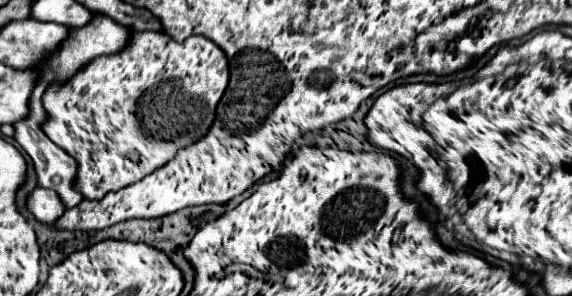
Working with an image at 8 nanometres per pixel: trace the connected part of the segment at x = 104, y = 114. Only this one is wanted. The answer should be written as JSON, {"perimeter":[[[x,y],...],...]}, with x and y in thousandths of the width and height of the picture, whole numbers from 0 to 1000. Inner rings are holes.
{"perimeter":[[[226,95],[226,108],[229,128],[219,162],[163,196],[121,270],[86,284],[75,318],[82,399],[72,439],[93,486],[131,534],[135,588],[128,628],[152,676],[173,676],[194,642],[212,642],[250,608],[257,588],[299,547],[313,500],[334,493],[362,453],[379,345],[397,291],[397,196],[365,128],[330,122],[320,142],[306,142],[281,101],[236,108]]]}

